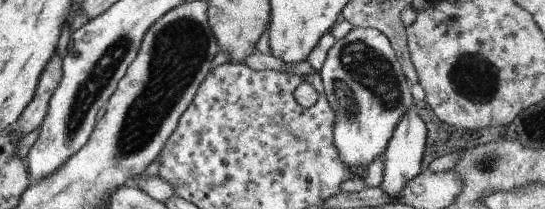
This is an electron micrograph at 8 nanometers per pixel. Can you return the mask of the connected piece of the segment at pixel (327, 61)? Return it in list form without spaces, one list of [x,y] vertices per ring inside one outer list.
[[[353,27],[345,36],[334,40],[317,73],[329,106],[334,110],[332,135],[338,157],[345,166],[357,167],[365,172],[373,158],[385,150],[397,121],[409,107],[416,105],[409,93],[409,82],[402,73],[400,62],[382,32],[375,27]]]

